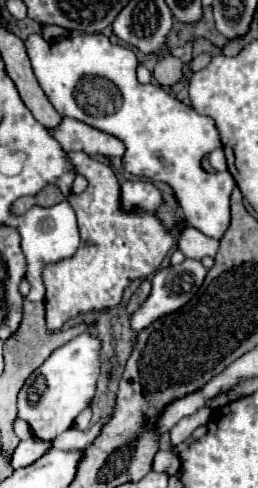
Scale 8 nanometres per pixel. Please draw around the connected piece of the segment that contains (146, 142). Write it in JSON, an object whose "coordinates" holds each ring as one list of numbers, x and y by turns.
{"coordinates":[[103,33,71,35,61,41,45,41,41,35,29,35,25,45,41,89,61,115,89,123,105,133,119,137,127,147,123,155,123,167,127,173,167,183,175,191,175,197,185,213,185,221,191,227,213,239,223,237,229,227,229,195,235,187,235,179,231,177,231,173,207,173,201,165,205,155,223,145,219,141,219,131,215,129,215,121,211,121,211,117,195,113,195,109,169,95,163,87,141,85,135,73,135,53,119,43,111,43,111,39]]}

